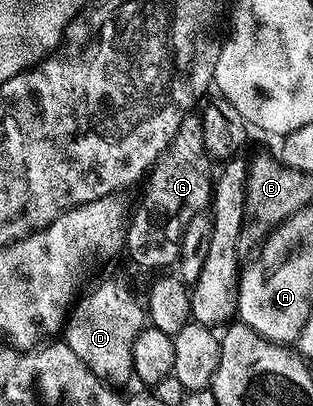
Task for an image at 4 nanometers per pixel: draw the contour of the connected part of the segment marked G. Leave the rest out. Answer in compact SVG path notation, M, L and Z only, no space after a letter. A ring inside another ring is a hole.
M188 114L186 118L181 122L181 126L177 130L177 134L170 142L169 147L165 152L163 152L161 159L154 165L153 174L155 172L155 177L151 180L151 185L147 188L147 193L139 200L139 209L132 211L129 216L129 223L127 225L127 242L125 245L126 255L131 255L131 260L135 264L140 264L143 268L159 268L162 264L174 265L179 259L179 243L181 238L185 234L185 226L189 226L189 218L193 218L193 214L204 211L210 205L211 194L213 191L213 171L211 172L211 167L213 167L213 161L210 156L207 155L205 150L205 138L201 134L201 119L198 115Z

